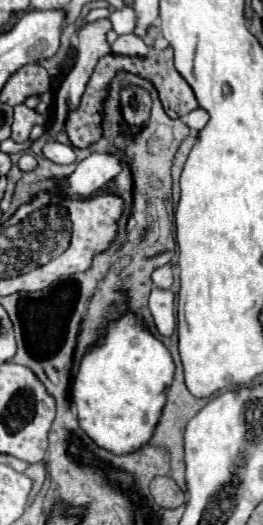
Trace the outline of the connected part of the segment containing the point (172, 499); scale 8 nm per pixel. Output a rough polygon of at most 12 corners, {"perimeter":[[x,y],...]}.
{"perimeter":[[155,477],[151,495],[159,507],[175,509],[185,493],[171,477]]}

